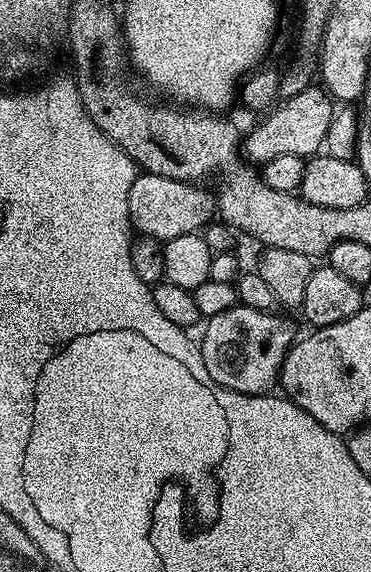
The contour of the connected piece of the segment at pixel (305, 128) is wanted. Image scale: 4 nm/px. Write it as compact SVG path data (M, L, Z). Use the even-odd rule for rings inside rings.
M322 87L306 88L301 90L301 94L288 96L279 103L276 103L264 115L268 116L252 132L246 133L245 139L242 141L242 155L252 165L262 166L268 160L281 158L281 154L310 158L322 149L319 147L327 140L327 131L331 128L331 119L335 116L336 105Z

